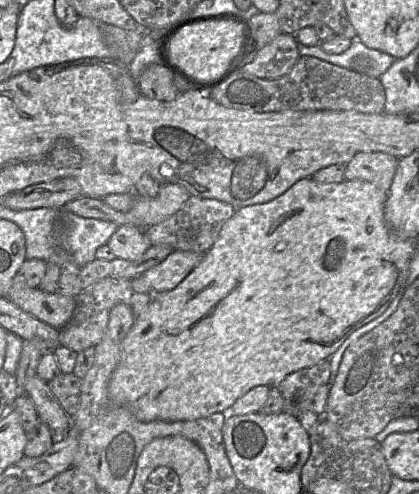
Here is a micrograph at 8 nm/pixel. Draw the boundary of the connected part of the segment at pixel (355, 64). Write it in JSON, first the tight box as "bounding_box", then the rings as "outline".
{"bounding_box":[298,39,396,78],"outline":[[[354,39],[350,47],[341,54],[329,54],[326,53],[320,46],[320,44],[314,46],[305,46],[298,43],[298,51],[300,56],[311,56],[318,58],[322,61],[332,63],[343,68],[347,68],[359,73],[366,74],[370,77],[379,78],[396,60],[392,55],[366,47],[359,39]]]}

